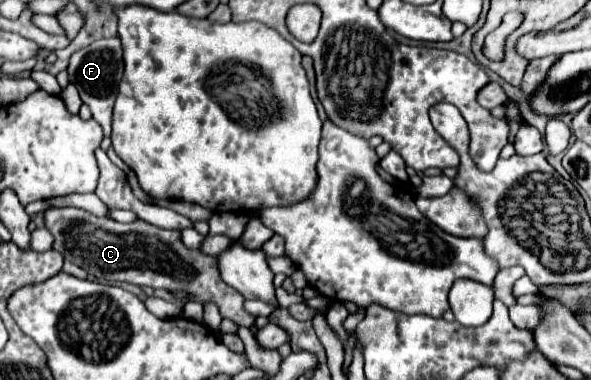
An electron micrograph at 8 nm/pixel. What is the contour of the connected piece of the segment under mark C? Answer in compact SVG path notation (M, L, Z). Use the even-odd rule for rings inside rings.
M48 208L44 212L44 220L48 232L54 236L52 248L60 252L64 260L84 268L90 276L100 276L100 280L108 282L162 288L172 294L182 292L188 302L200 302L202 306L208 302L216 304L224 318L230 318L240 326L254 326L254 316L248 314L246 322L246 312L242 308L244 296L222 280L218 258L200 250L186 248L184 252L180 230L164 230L144 220L120 224L108 216L94 216L82 208Z

